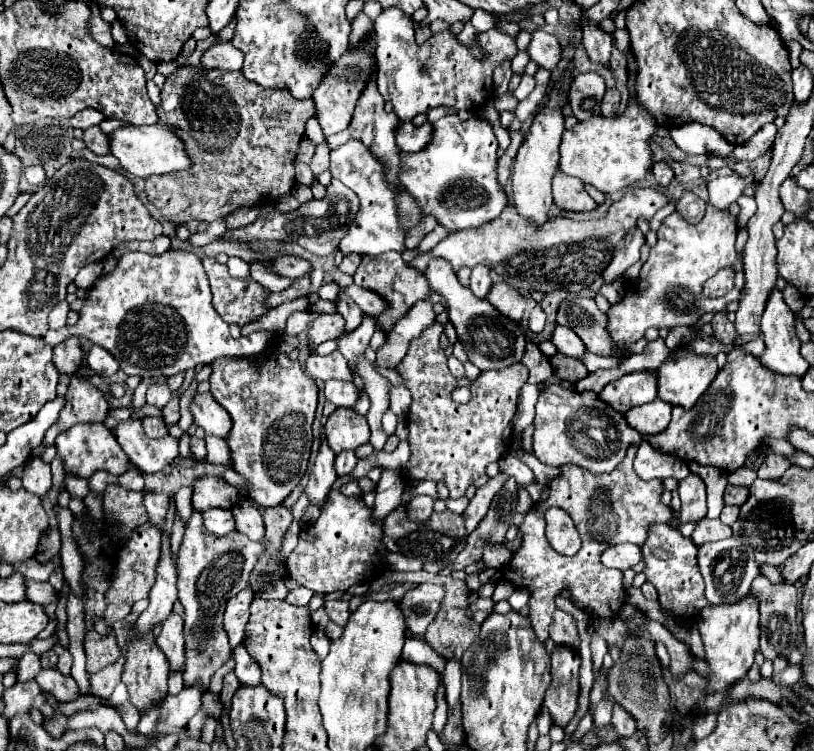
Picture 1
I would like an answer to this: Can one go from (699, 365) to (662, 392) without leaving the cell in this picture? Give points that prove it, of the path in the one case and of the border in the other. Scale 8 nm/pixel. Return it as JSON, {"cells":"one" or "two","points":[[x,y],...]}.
{"cells":"one","points":[[668,385]]}

